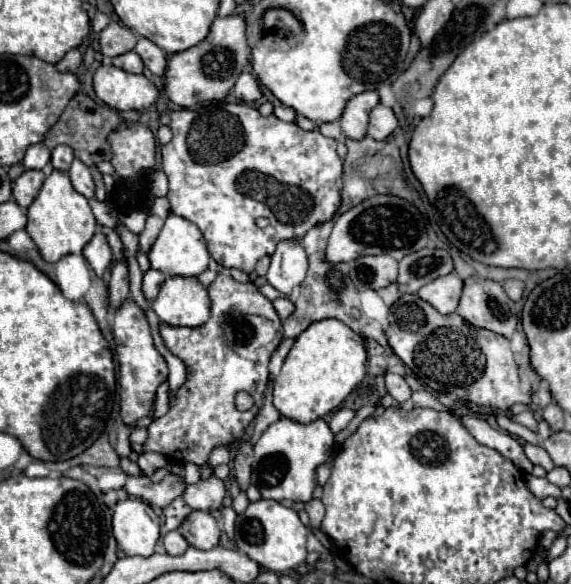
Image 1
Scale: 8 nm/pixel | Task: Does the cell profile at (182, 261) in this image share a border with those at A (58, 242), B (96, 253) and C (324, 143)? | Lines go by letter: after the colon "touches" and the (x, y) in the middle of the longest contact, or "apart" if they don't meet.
A: apart
B: apart
C: touches (198, 228)

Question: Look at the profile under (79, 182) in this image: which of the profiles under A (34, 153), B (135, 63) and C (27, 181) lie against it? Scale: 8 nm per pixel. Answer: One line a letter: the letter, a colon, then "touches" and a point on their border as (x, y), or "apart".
A: apart
B: apart
C: apart

